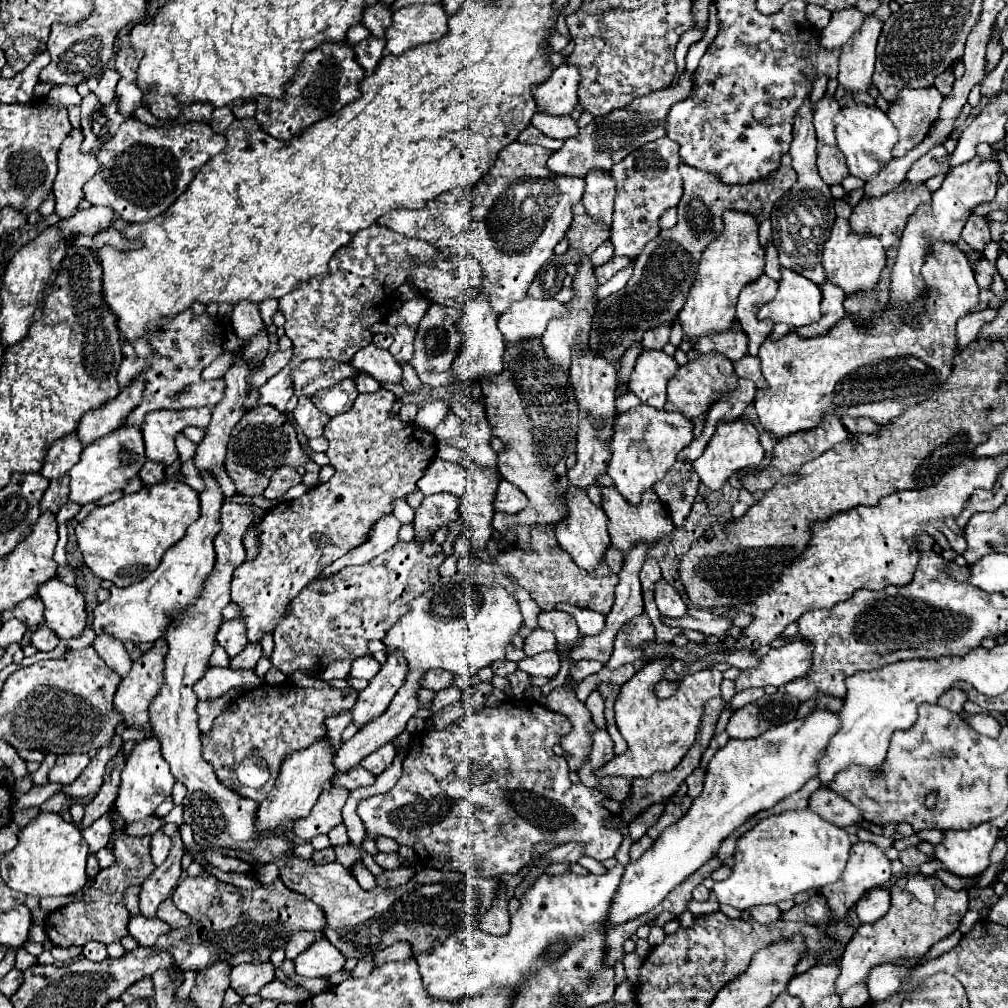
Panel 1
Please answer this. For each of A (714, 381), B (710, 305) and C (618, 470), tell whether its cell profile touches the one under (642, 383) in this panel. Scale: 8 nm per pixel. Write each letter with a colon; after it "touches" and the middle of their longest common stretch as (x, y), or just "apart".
A: touches (666, 386)
B: apart
C: touches (653, 407)

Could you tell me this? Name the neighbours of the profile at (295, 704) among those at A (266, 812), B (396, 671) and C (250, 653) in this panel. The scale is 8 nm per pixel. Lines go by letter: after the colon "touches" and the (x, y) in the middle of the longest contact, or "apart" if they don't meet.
A: touches (282, 763)
B: touches (356, 700)
C: apart

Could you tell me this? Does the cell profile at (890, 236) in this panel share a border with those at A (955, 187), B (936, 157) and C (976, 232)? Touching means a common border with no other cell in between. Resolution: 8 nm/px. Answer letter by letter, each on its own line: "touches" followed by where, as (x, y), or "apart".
A: touches (907, 221)
B: touches (913, 183)
C: apart

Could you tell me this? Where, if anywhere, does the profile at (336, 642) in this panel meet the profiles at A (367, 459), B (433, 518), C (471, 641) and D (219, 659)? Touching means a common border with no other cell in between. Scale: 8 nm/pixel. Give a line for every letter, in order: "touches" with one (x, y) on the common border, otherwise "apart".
A: touches (291, 602)
B: touches (421, 542)
C: touches (408, 604)
D: apart

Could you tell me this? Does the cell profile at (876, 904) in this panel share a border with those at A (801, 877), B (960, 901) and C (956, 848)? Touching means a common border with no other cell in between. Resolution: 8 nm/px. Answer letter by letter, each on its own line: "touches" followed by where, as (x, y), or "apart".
A: apart
B: touches (886, 912)
C: apart

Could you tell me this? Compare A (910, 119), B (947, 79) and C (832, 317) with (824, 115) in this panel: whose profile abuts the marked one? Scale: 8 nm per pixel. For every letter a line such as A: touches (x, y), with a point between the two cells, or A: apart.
A: apart
B: apart
C: apart

